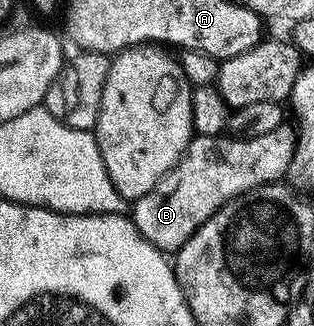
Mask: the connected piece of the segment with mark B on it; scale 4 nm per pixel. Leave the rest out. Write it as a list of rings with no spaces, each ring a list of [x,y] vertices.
[[[284,123],[276,127],[276,131],[268,131],[268,135],[259,137],[195,136],[182,158],[167,171],[160,183],[156,183],[148,195],[133,202],[134,225],[142,232],[144,239],[151,241],[157,249],[177,251],[228,202],[242,197],[249,189],[281,182],[292,161],[295,138],[295,126],[290,123]]]

